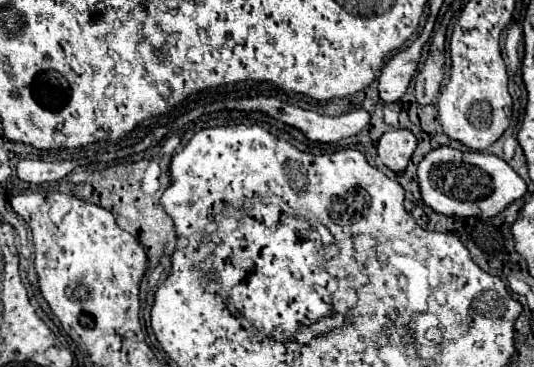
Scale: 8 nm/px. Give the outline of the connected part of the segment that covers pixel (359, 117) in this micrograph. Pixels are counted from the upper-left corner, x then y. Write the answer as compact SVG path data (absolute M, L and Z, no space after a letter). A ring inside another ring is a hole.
M258 96L253 97L253 99L243 99L243 101L239 101L239 103L233 103L231 107L233 107L233 109L241 109L241 111L263 111L263 113L271 115L273 119L277 119L277 121L281 121L281 123L287 123L287 125L291 125L291 127L301 129L301 131L307 135L307 139L319 141L319 143L337 143L337 141L341 141L341 139L345 139L345 137L357 135L357 133L361 133L361 131L369 125L369 121L371 121L371 115L369 115L363 107L361 107L361 109L353 109L353 111L349 111L349 113L345 113L345 115L329 117L329 115L319 115L317 111L305 111L305 109L301 109L301 107L295 107L295 105L291 105L291 103L287 103L287 101L281 101L281 99L273 96Z

